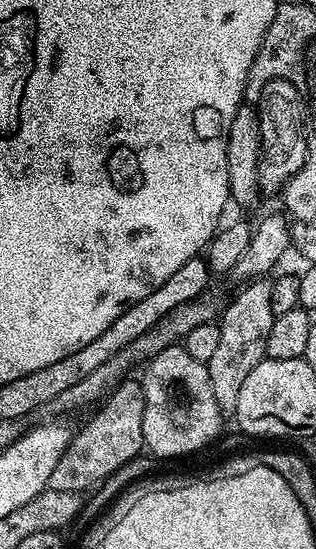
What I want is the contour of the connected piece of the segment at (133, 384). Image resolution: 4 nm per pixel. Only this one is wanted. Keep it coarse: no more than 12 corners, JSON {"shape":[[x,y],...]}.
{"shape":[[124,378],[72,434],[50,490],[90,492],[144,450],[145,393]]}

